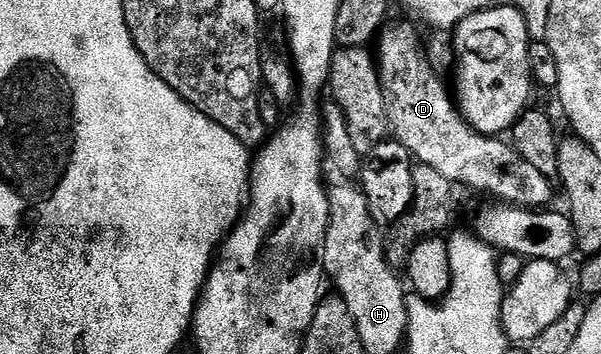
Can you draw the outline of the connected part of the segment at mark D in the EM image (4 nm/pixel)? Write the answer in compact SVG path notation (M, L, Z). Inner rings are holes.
M393 22L384 25L377 37L379 83L383 86L390 129L394 137L403 142L405 148L409 148L412 159L418 160L424 166L437 168L437 172L441 172L449 180L460 182L468 191L488 190L492 199L520 207L546 207L553 196L550 177L534 167L529 160L525 160L525 156L521 156L521 152L510 141L502 142L502 137L478 134L457 109L452 91L447 91L446 84L435 75L435 70L423 51L423 42L419 39L418 32L407 22Z

